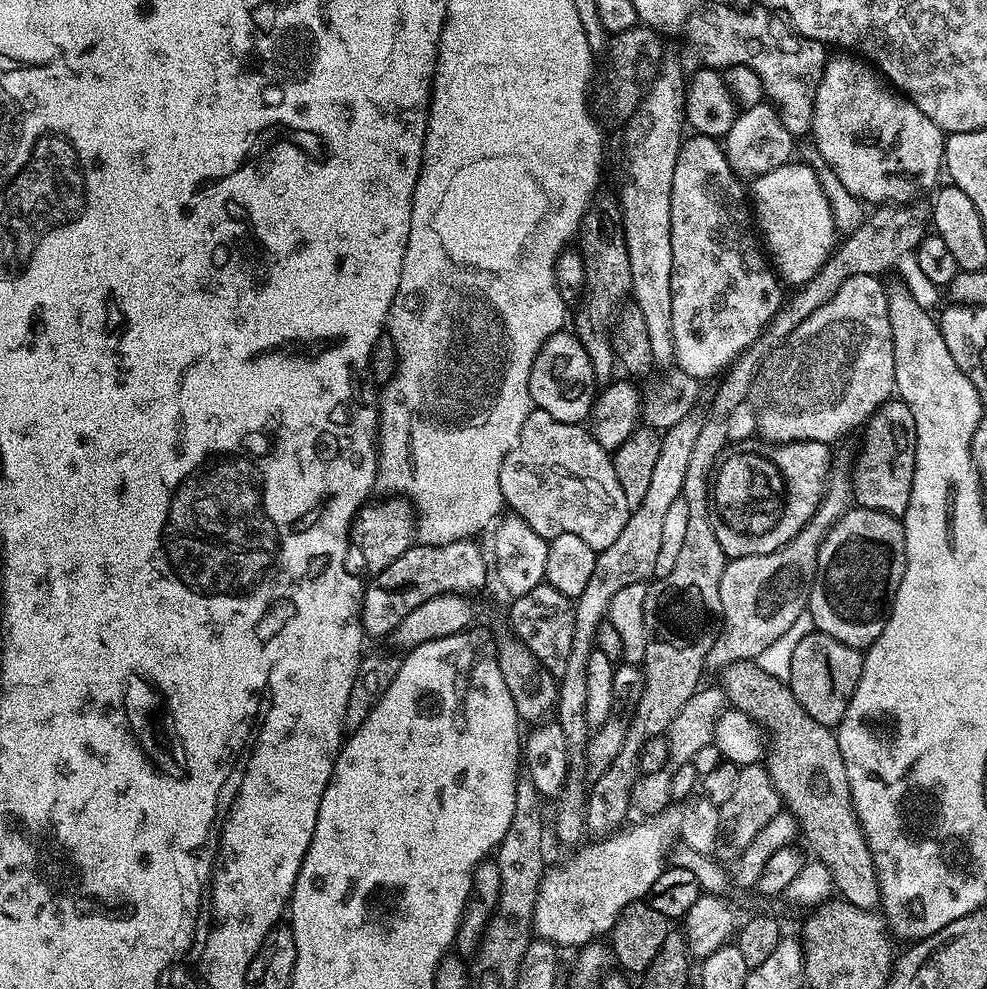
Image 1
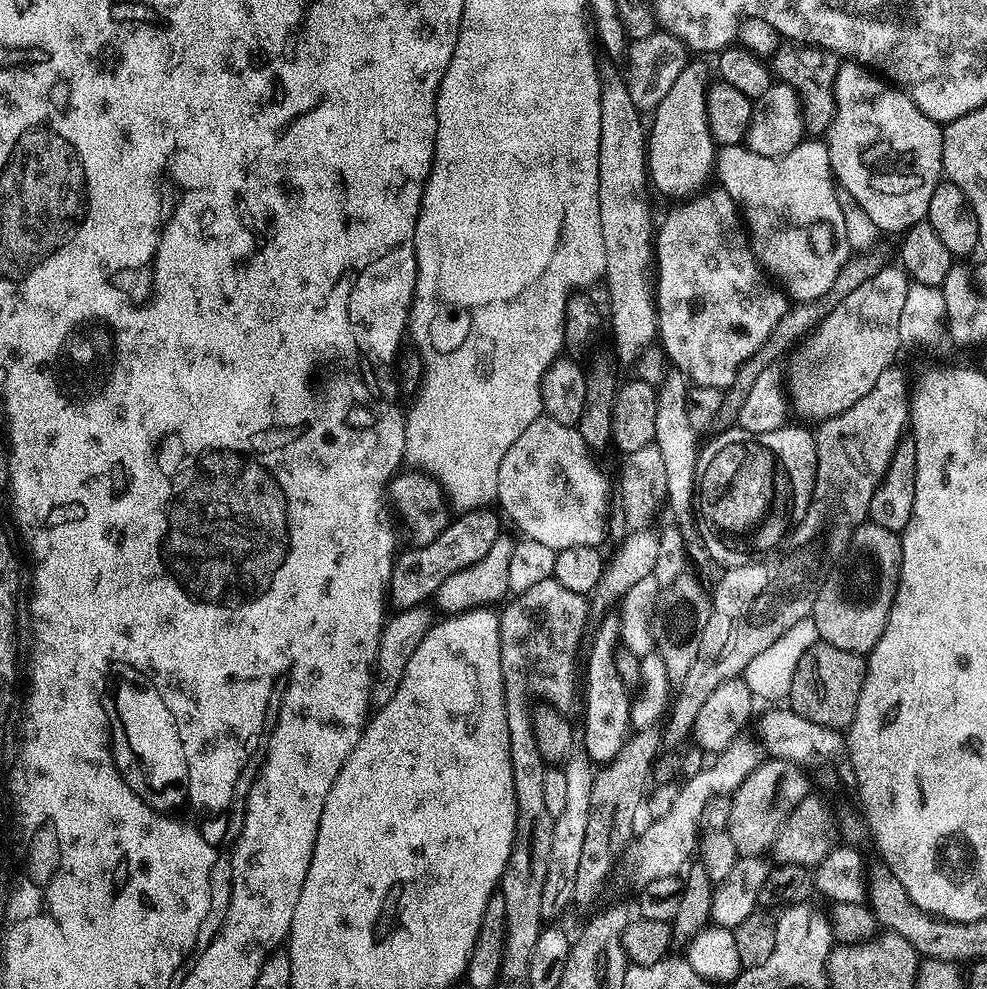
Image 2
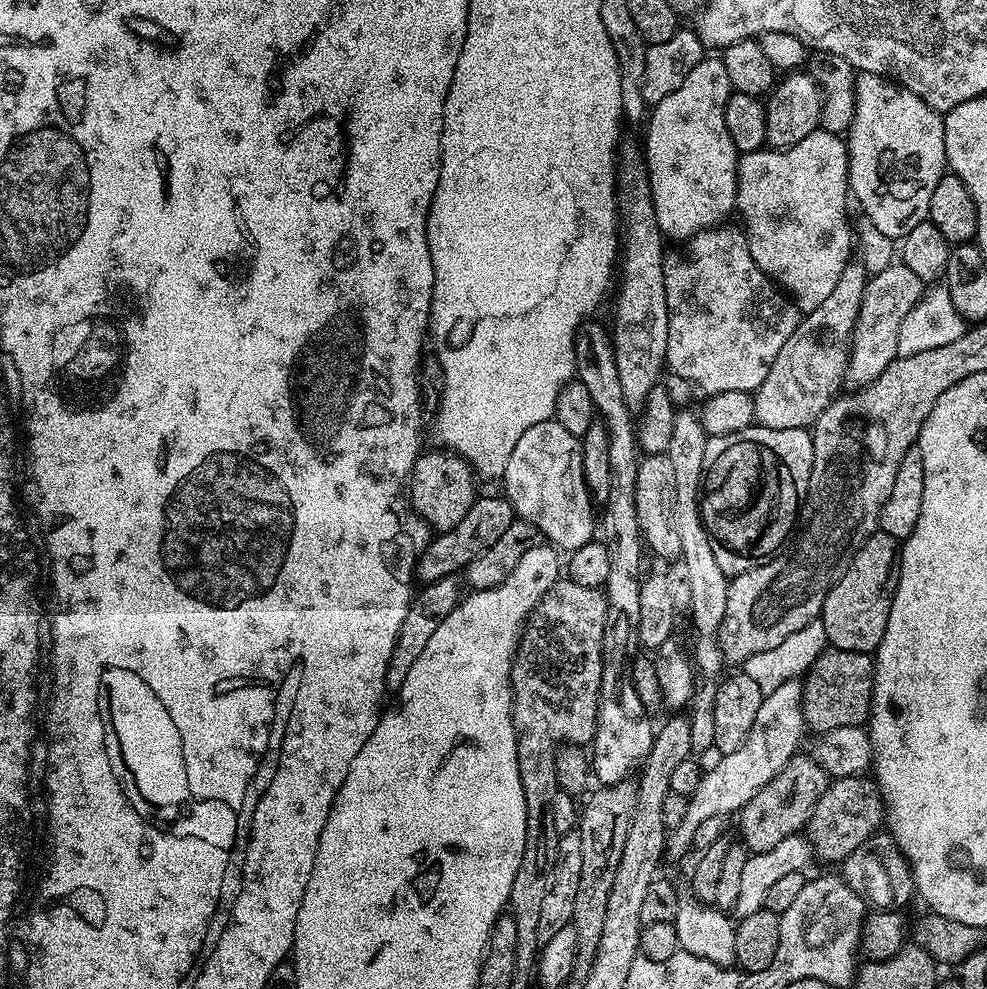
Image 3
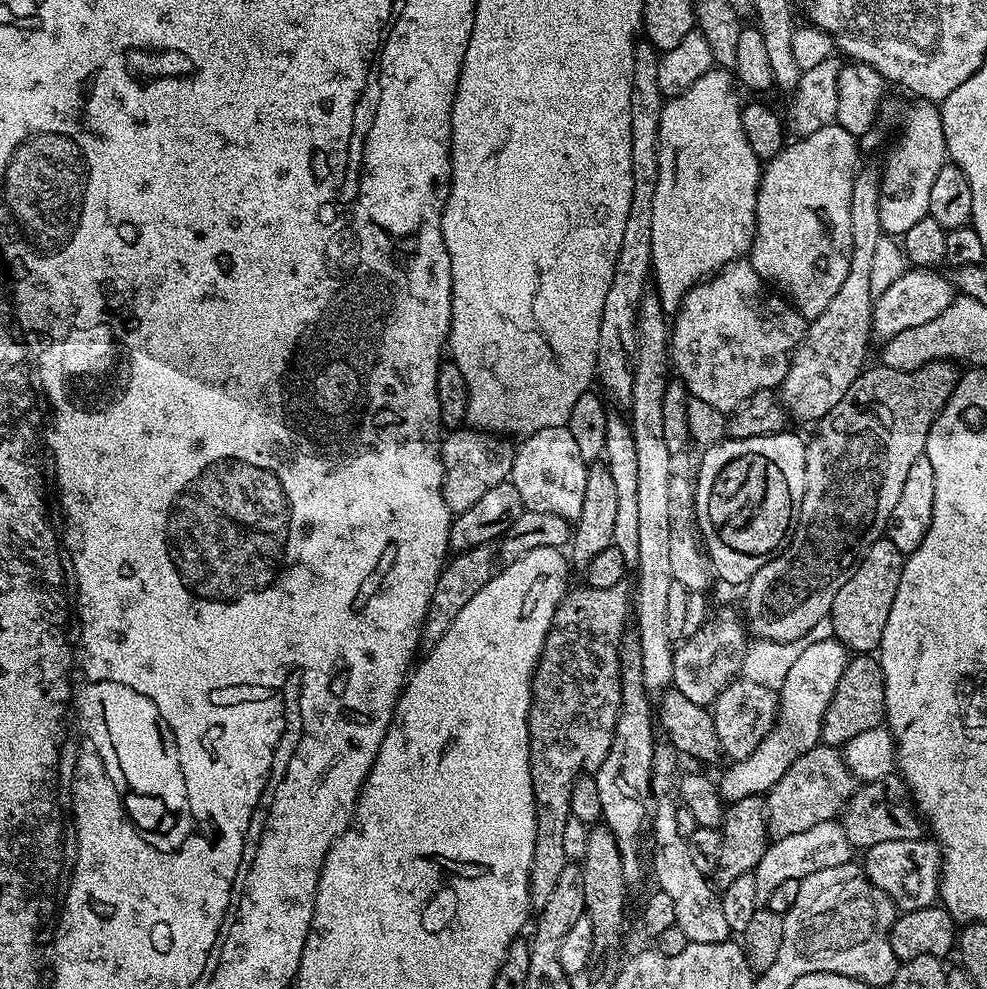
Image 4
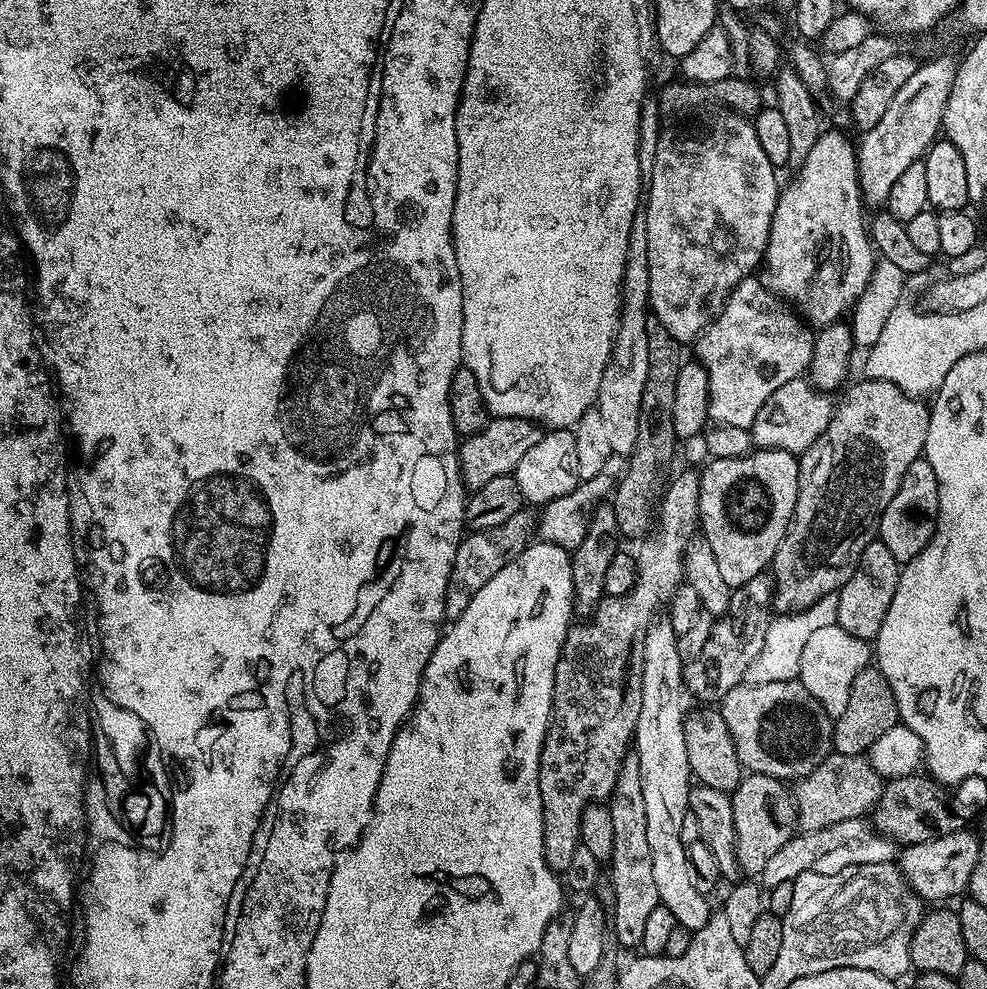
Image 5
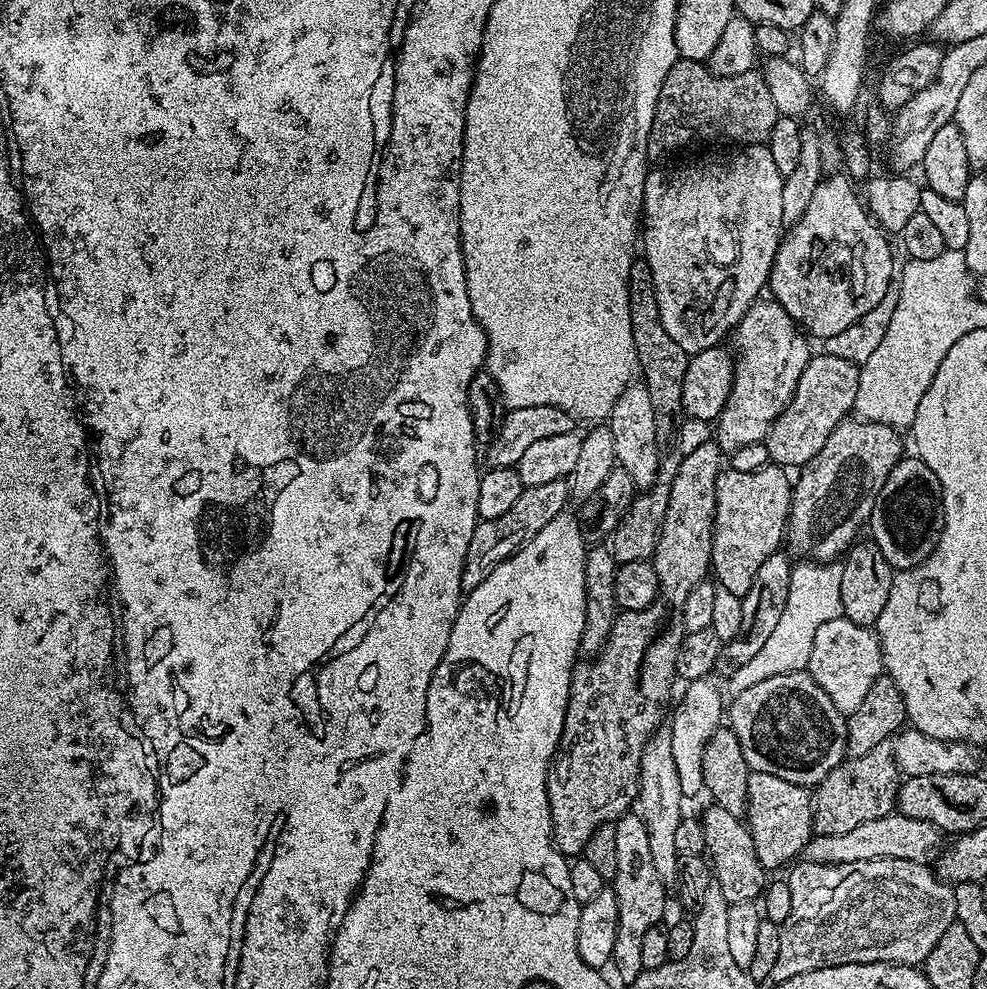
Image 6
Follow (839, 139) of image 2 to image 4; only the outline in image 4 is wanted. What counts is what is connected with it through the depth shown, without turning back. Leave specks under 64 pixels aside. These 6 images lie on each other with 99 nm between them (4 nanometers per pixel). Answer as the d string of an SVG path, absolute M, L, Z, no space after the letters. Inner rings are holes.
M918 102L904 116L904 133L896 140L880 172L880 227L893 238L902 238L910 226L928 215L930 190L938 170L948 160L946 138L942 134L940 109L932 102Z

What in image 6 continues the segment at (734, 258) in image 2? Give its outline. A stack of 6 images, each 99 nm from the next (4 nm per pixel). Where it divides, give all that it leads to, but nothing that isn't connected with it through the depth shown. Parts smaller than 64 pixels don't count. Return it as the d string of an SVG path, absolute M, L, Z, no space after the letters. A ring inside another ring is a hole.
M761 298L748 307L744 317L737 322L730 340L736 343L736 348L734 347L736 373L730 396L726 398L726 406L722 410L720 419L714 424L714 439L721 453L724 454L734 453L740 447L750 446L751 443L762 442L766 439L770 426L790 402L798 386L798 378L802 370L806 370L810 359L807 344L809 341L805 333L801 331L796 321L790 318L790 314L786 314L784 307L771 298Z

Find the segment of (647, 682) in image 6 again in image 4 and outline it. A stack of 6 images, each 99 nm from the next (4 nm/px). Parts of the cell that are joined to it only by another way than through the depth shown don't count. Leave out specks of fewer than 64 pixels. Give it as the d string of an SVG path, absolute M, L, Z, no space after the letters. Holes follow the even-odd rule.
M627 583L598 590L581 586L565 592L562 602L552 619L552 629L544 643L536 672L532 675L532 705L528 715L530 730L530 774L536 799L536 837L534 858L530 866L530 898L533 909L539 910L550 902L558 878L570 861L562 846L562 829L571 812L571 788L579 777L602 766L610 754L614 738L614 726L622 706L622 682L620 681L620 641L630 624L634 612L634 592Z

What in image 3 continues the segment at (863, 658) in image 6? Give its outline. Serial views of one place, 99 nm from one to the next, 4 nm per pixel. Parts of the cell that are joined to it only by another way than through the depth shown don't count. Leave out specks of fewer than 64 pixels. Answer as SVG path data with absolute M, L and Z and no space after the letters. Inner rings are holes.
M799 679L790 682L782 682L778 690L767 693L758 706L758 714L754 717L754 726L750 726L750 734L738 746L738 750L725 752L719 757L720 761L712 769L705 771L700 777L698 790L687 797L686 818L678 822L678 826L671 829L666 840L666 848L669 853L680 856L684 851L692 848L694 830L698 830L698 822L715 816L731 817L739 813L746 806L786 762L790 762L792 756L801 751L800 739L806 733L804 715L802 714L802 694L804 685Z

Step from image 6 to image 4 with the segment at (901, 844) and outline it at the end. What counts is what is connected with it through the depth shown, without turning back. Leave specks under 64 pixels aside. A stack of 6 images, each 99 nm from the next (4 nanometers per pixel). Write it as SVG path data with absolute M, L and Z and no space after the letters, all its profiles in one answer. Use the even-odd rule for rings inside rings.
M836 820L818 822L818 826L810 826L810 830L802 830L802 834L790 834L773 839L766 854L762 854L762 862L758 862L758 866L752 872L756 899L766 902L781 882L805 880L818 870L826 870L830 866L842 866L853 859L852 855L854 849L850 838L846 836L843 823Z

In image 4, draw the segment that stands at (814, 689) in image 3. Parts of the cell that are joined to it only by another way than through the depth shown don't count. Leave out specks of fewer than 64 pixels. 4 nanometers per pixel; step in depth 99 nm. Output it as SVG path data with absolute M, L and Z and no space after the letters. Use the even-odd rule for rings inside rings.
M856 654L842 670L842 678L838 678L838 686L834 690L834 698L830 698L830 706L826 706L826 714L820 723L820 739L832 748L839 749L850 738L862 734L865 730L874 730L885 723L884 672L880 661L872 654Z

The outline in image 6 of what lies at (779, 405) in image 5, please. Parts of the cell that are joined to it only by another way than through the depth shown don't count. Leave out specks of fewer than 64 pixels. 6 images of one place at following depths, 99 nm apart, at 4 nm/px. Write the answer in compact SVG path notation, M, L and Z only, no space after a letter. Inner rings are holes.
M813 355L798 378L798 386L790 402L782 414L778 414L768 436L762 441L769 451L769 461L785 470L799 470L810 463L820 453L822 446L826 446L826 438L830 438L836 427L849 419L855 409L859 377L859 364L837 356Z

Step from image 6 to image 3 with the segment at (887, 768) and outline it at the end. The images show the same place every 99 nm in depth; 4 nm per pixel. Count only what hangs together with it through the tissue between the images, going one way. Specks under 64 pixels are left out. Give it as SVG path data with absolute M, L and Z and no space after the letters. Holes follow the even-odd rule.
M797 754L746 802L746 806L738 813L740 819L740 836L749 853L774 850L782 838L797 835L812 817L818 798L827 790L830 783L828 771L808 754Z

